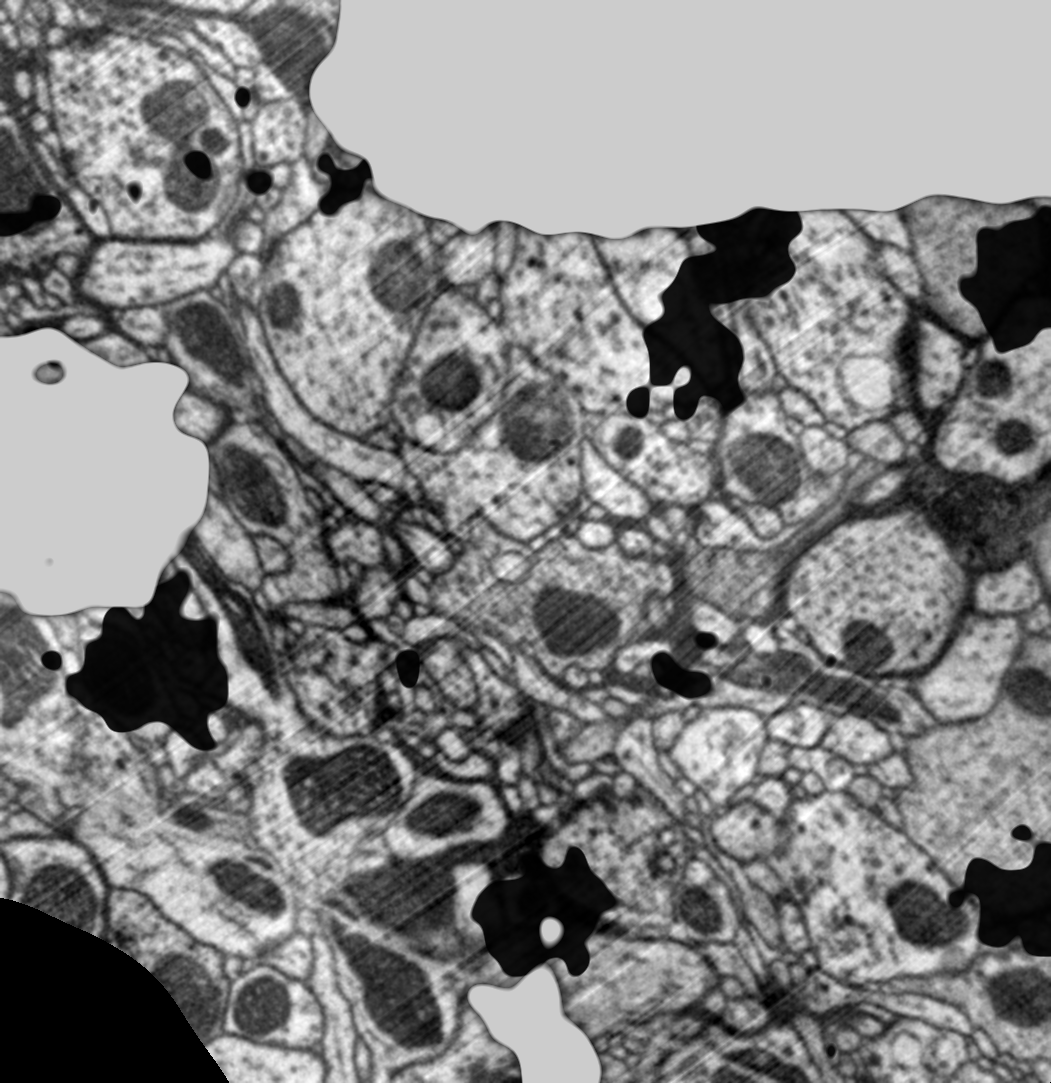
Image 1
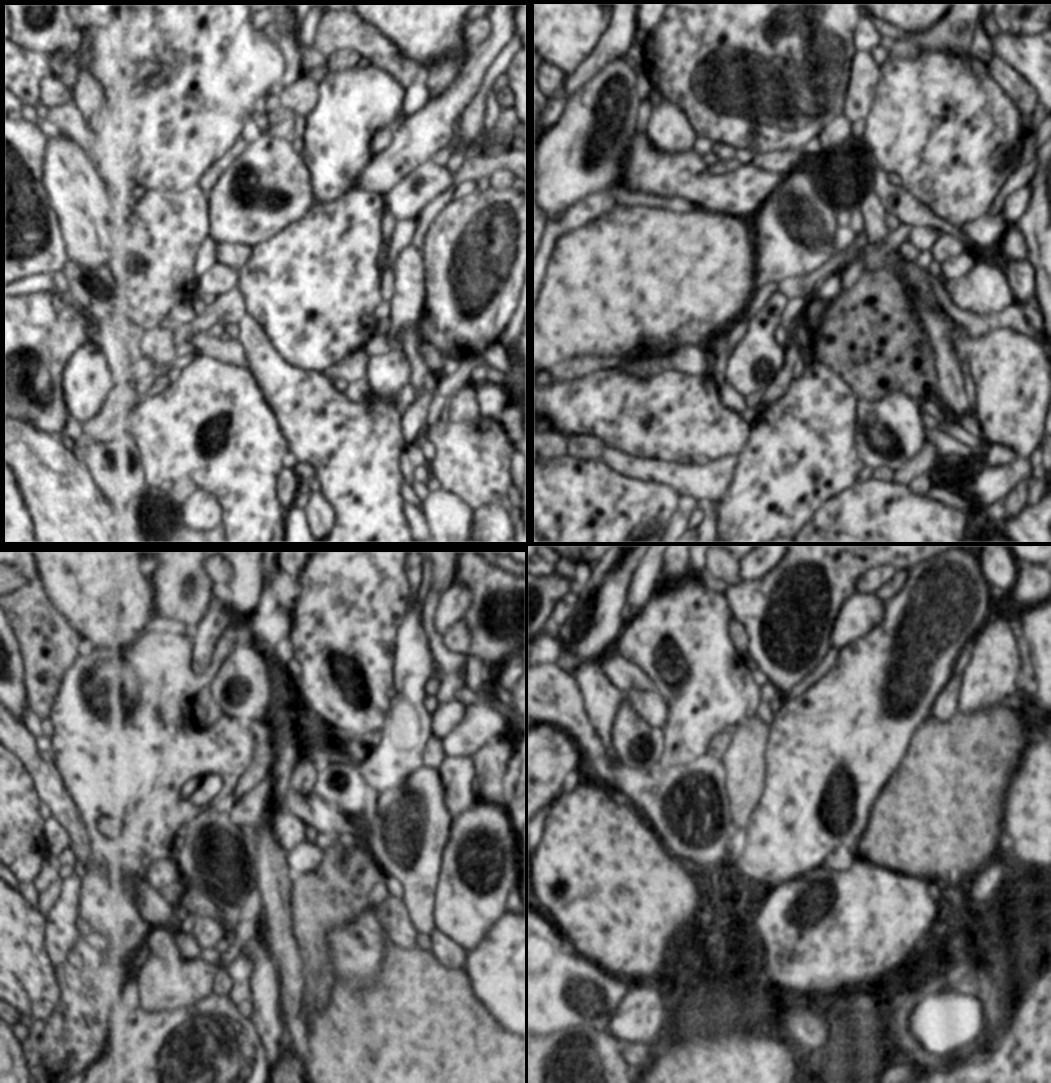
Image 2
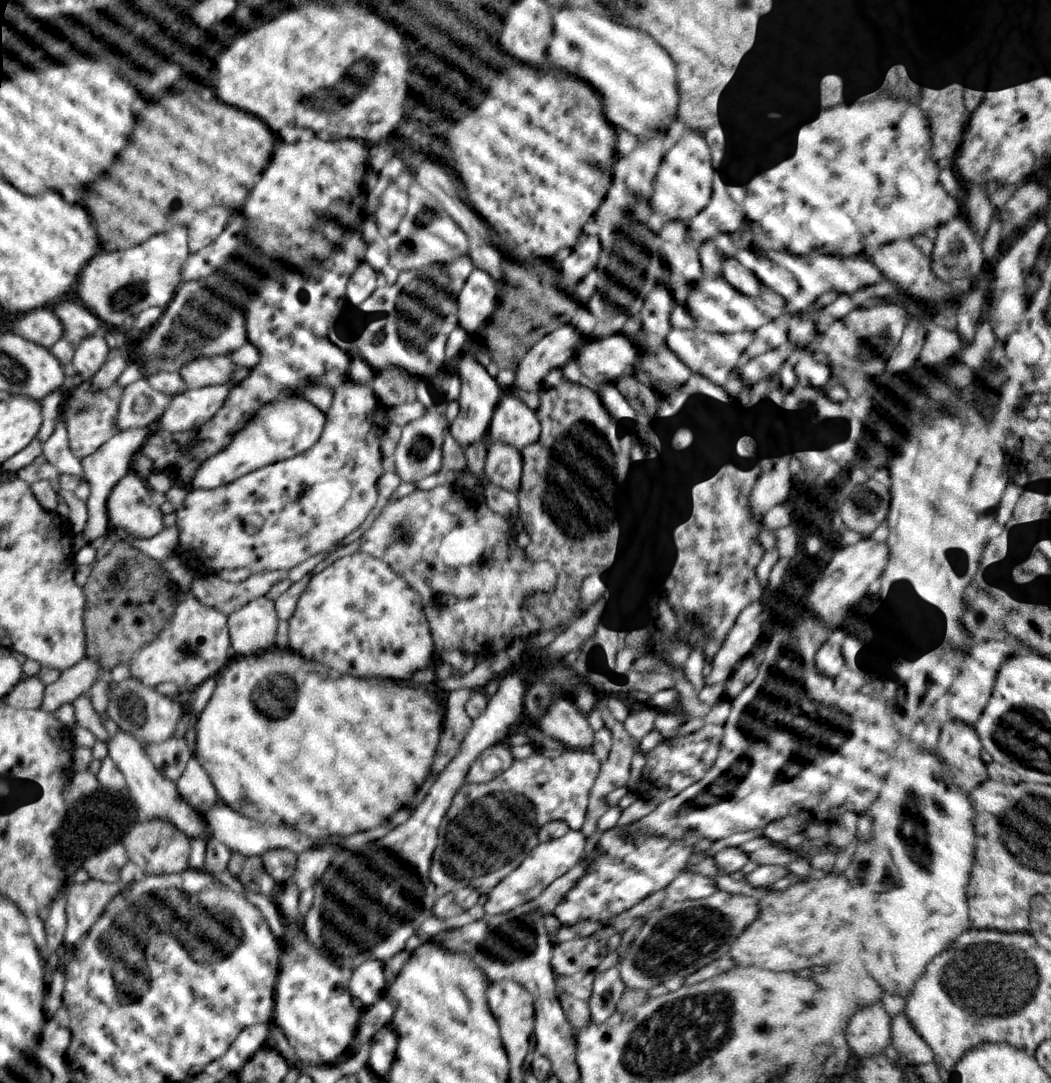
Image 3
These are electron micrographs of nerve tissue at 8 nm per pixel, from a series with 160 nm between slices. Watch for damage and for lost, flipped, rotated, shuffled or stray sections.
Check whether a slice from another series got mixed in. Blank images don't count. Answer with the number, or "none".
none

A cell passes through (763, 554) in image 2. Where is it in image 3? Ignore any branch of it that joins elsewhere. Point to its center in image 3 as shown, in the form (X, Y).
(282, 428)

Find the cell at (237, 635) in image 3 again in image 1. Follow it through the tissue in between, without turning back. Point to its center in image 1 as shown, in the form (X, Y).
(469, 256)

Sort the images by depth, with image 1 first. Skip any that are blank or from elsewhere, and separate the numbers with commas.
1, 3, 2

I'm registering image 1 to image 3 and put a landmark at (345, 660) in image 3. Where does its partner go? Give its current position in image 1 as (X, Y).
(403, 364)

